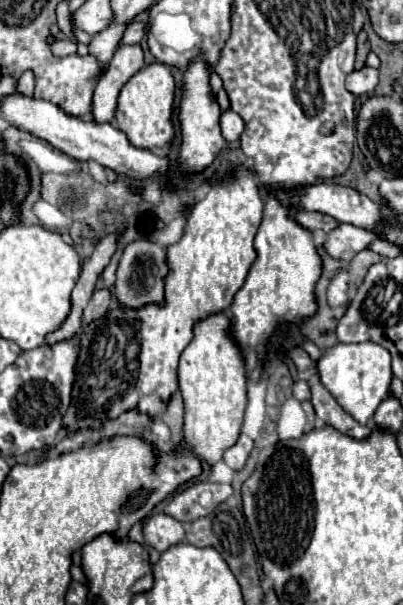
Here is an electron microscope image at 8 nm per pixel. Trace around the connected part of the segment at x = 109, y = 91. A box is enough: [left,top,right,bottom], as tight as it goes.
[93,46,143,122]

